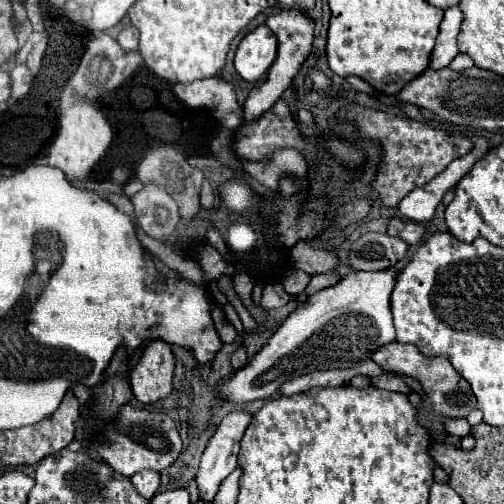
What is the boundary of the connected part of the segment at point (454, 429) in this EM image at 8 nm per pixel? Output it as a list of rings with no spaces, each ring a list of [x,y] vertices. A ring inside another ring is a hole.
[[[445,418],[444,424],[449,434],[459,437],[464,437],[470,434],[472,428],[466,418]]]

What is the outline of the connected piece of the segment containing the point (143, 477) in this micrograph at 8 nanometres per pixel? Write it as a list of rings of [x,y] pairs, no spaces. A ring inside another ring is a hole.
[[[143,471],[143,473],[137,473],[135,477],[131,477],[131,483],[137,489],[137,493],[141,493],[141,497],[151,499],[159,489],[161,475],[157,475],[155,471]]]

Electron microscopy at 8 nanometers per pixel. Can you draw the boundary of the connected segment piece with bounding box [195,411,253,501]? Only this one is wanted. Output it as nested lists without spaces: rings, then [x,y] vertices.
[[[233,411],[229,413],[209,439],[199,471],[197,471],[197,485],[201,491],[201,499],[213,501],[219,485],[225,481],[225,477],[237,467],[237,453],[239,453],[239,441],[245,433],[245,429],[251,423],[251,413],[247,411]]]

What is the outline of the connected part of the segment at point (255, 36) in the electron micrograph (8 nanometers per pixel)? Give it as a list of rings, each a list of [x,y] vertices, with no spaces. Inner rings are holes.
[[[259,25],[239,43],[235,53],[235,69],[245,81],[257,83],[265,77],[275,55],[277,37],[271,33],[271,29],[267,29],[267,25]]]

